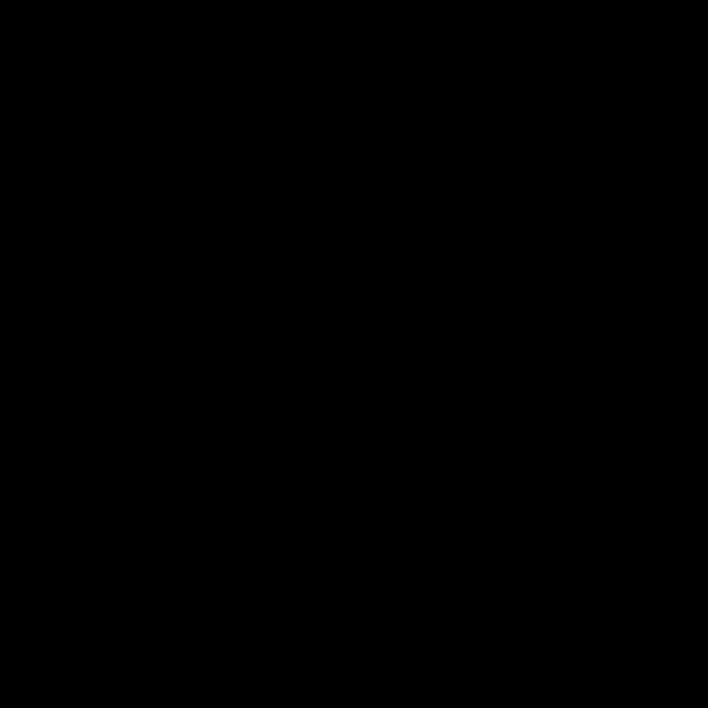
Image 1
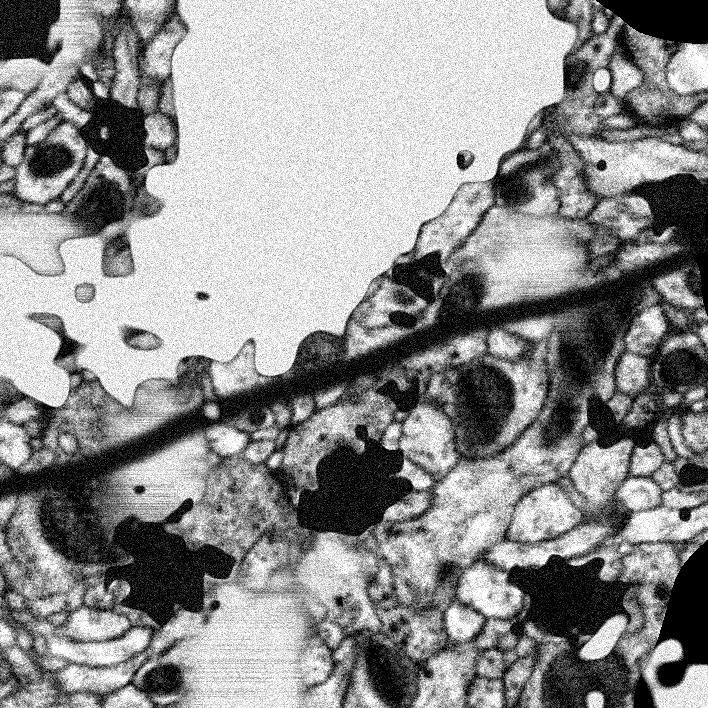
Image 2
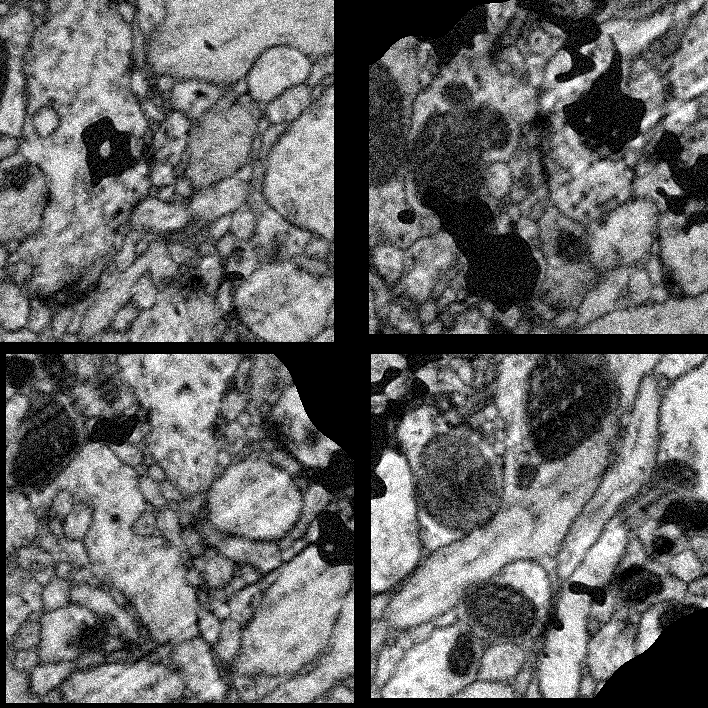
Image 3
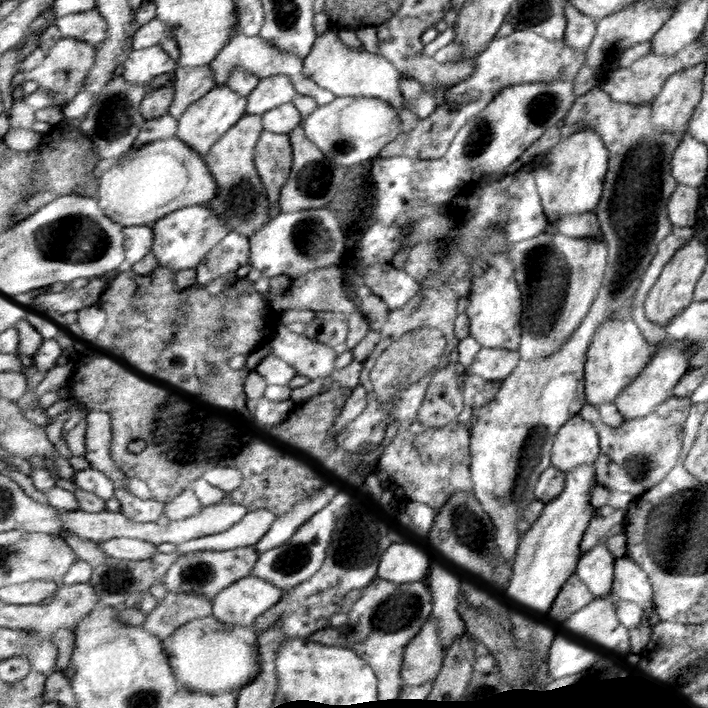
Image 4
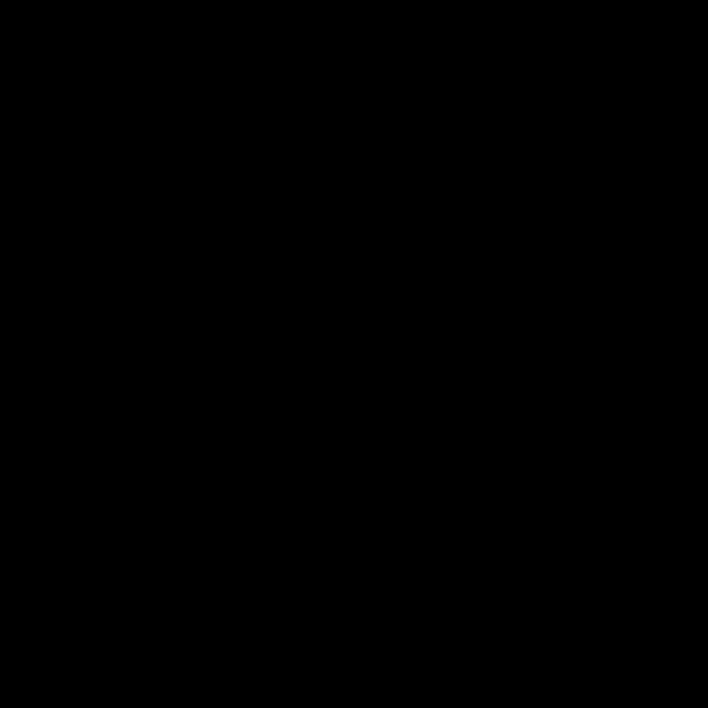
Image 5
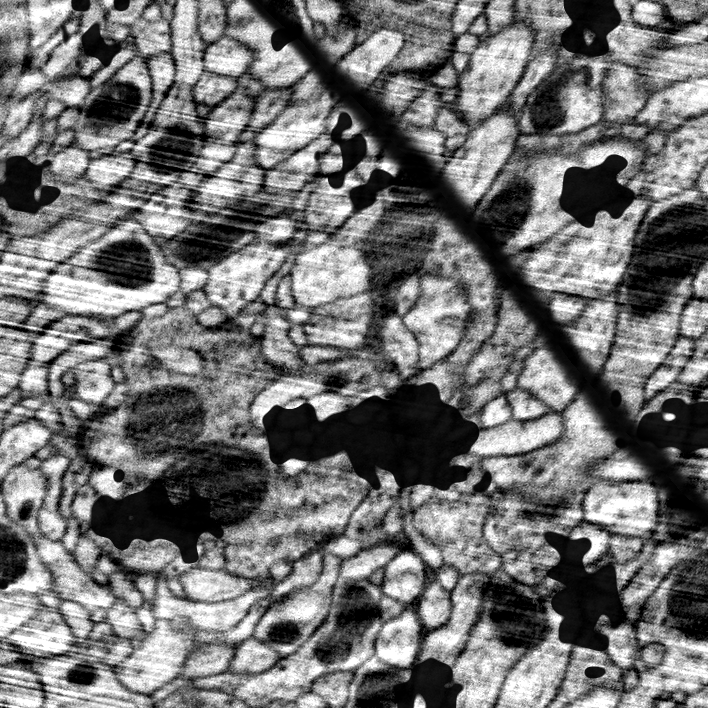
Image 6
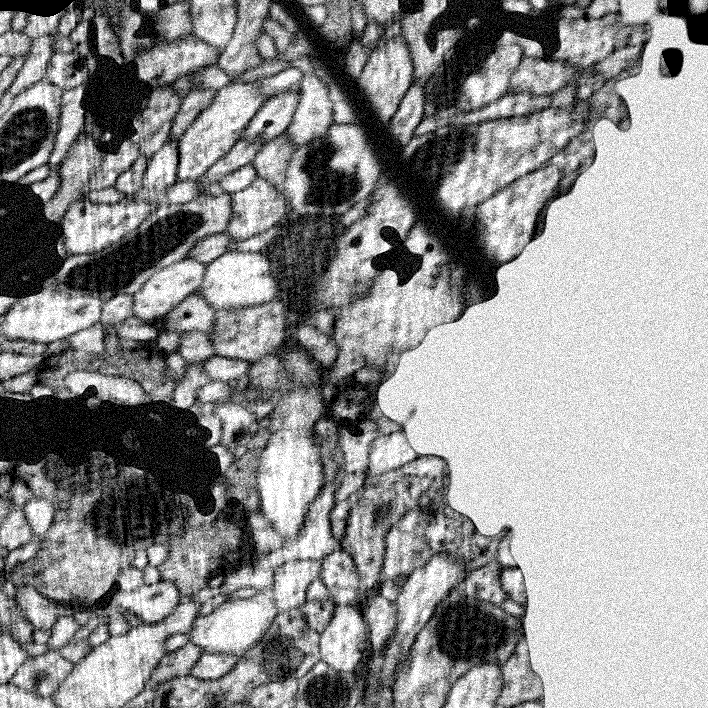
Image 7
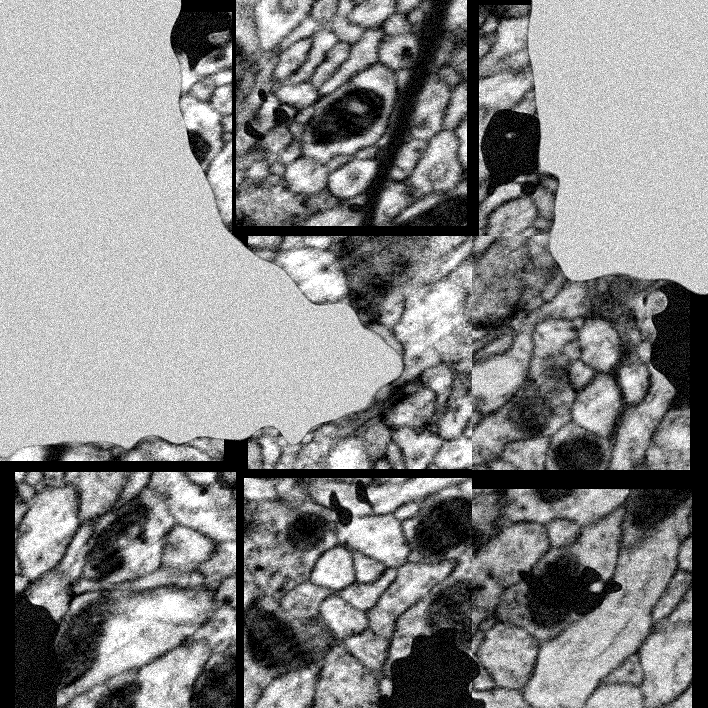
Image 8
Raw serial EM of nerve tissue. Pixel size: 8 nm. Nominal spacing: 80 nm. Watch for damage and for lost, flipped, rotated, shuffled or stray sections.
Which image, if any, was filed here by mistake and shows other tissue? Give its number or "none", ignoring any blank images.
3

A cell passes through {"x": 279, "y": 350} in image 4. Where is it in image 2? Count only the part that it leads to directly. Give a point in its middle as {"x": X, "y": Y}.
{"x": 225, "y": 440}

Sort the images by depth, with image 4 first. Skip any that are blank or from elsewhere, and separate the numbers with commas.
4, 2, 6, 8, 7

